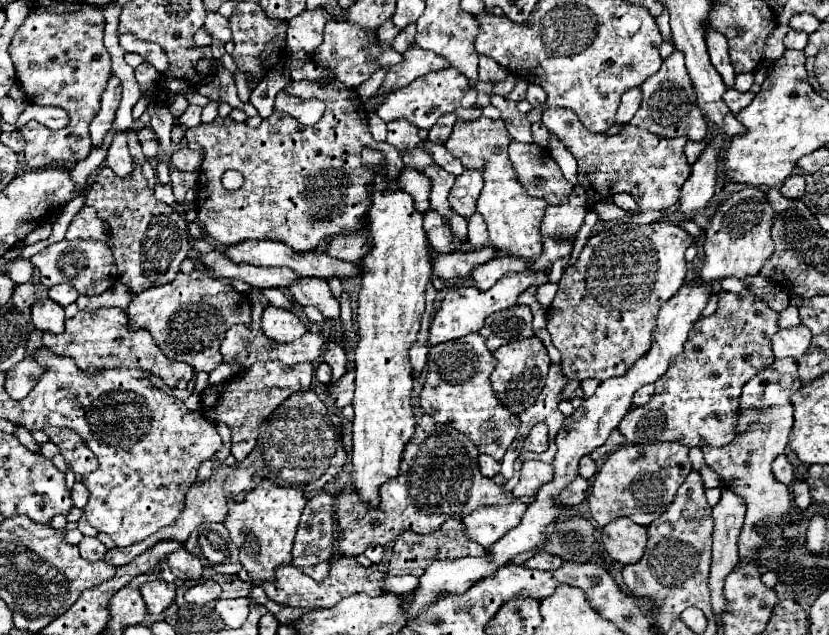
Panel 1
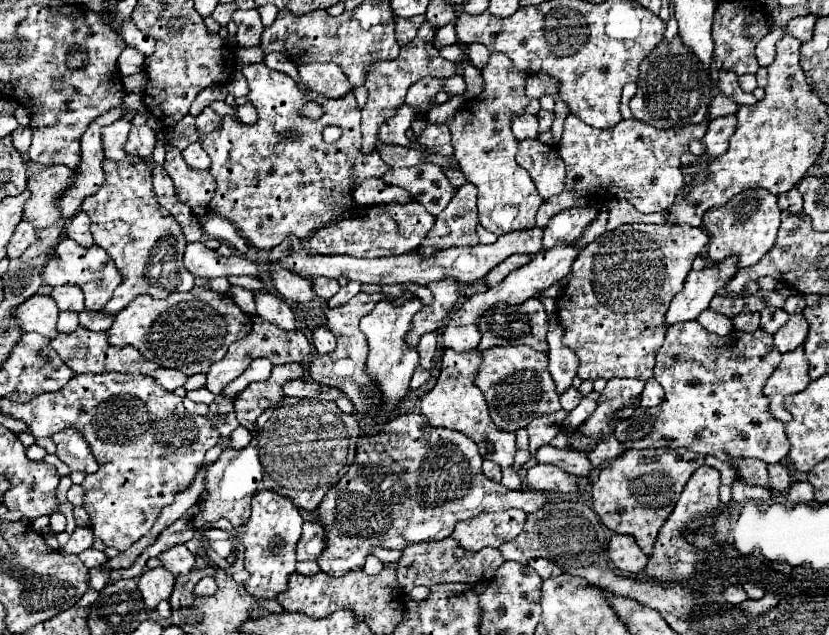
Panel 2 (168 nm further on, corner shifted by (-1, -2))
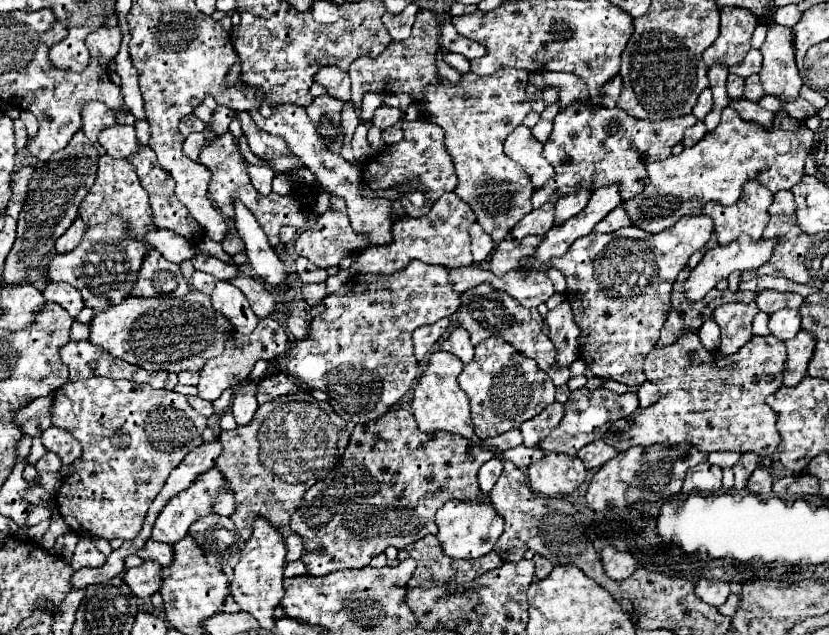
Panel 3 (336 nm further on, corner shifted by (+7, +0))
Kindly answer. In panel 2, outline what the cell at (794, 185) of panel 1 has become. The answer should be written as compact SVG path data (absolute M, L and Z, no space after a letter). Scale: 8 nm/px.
M793 187L791 191L785 191L779 195L779 207L787 209L791 213L801 213L803 211L803 197L799 193L797 187Z

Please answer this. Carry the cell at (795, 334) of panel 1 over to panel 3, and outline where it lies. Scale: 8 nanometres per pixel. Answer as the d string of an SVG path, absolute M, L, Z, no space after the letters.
M781 309L769 315L769 329L779 341L793 339L801 329L801 315L799 309Z

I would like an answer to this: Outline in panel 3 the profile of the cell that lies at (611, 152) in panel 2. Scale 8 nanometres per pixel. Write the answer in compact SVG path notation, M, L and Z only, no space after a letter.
M573 103L569 107L565 107L555 119L553 119L553 131L549 135L549 139L543 143L543 157L553 165L555 175L541 187L535 189L531 203L533 209L543 207L549 201L557 201L559 197L565 197L569 193L575 193L579 189L599 189L599 187L607 187L611 183L619 183L621 185L621 197L623 201L639 195L645 185L649 183L647 177L647 163L651 161L661 161L667 159L671 155L671 149L683 139L683 131L687 127L693 125L693 121L697 121L691 113L685 117L677 117L673 121L637 121L631 115L627 115L623 109L615 107L615 109L585 109L585 105L581 103Z

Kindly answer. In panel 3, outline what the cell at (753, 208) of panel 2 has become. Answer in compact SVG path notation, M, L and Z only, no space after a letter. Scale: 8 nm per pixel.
M747 181L735 205L725 207L717 201L711 201L703 207L703 215L709 215L713 219L715 235L721 245L731 243L741 233L747 233L755 241L759 241L769 221L767 209L771 203L773 193L765 189L765 185L761 185L759 181Z

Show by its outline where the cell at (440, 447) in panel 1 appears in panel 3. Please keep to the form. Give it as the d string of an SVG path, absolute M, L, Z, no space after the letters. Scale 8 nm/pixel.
M405 409L389 411L387 415L361 423L355 427L351 441L341 457L341 461L329 471L329 475L317 481L303 497L301 505L289 521L289 529L305 541L301 561L309 575L329 575L339 569L361 569L371 563L371 559L385 551L385 547L395 545L397 549L423 539L429 533L437 533L435 513L449 499L481 499L489 501L479 489L477 471L483 465L479 457L469 457L469 453L483 453L473 441L455 433L421 433L413 415Z

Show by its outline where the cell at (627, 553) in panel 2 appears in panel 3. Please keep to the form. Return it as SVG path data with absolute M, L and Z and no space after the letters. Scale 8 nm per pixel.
M605 547L601 551L601 561L603 561L605 573L615 581L623 581L635 571L633 555L627 551L617 551L615 547Z

